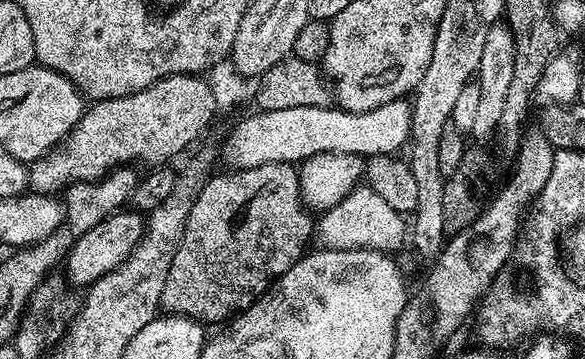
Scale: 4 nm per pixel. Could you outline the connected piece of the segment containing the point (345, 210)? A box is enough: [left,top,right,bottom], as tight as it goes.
[314,183,406,254]

